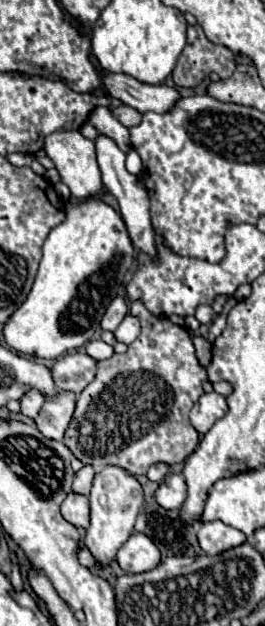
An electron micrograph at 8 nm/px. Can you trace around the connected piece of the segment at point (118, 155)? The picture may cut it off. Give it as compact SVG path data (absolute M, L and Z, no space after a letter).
M101 133L97 135L95 149L97 149L97 163L99 163L99 169L101 169L101 175L103 175L103 185L119 201L121 215L123 215L123 221L127 225L127 231L129 231L129 237L131 237L133 245L137 245L141 253L147 253L153 259L157 259L155 231L151 227L151 217L149 217L149 195L147 195L141 179L135 177L135 175L131 175L125 169L125 153L107 135L101 135Z

